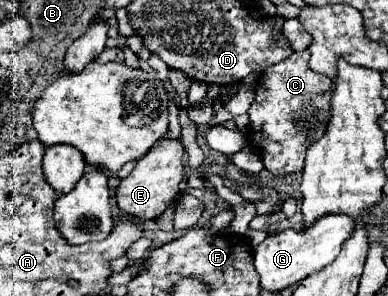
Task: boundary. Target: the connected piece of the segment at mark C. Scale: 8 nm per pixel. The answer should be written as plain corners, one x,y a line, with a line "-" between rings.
299,51
289,57
289,61
281,61
261,73
261,81
255,89
255,101
249,107
249,139
255,149
261,151
261,161
265,169
269,169
275,175
291,175
303,169
305,151
311,143
315,143
319,137
325,135
327,123
329,123
329,109
331,109
331,91
333,81
325,75
313,73
309,69
309,51

